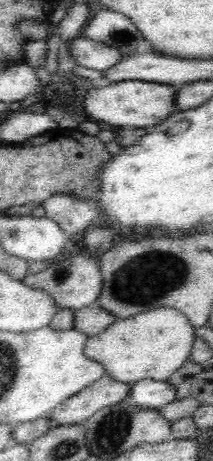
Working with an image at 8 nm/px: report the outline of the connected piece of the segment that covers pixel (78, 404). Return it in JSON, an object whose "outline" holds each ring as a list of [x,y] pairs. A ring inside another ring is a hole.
{"outline":[[[105,374],[102,379],[90,383],[90,386],[58,404],[48,413],[48,417],[56,425],[84,423],[101,408],[119,404],[129,396],[131,388],[132,383],[116,382]]]}

